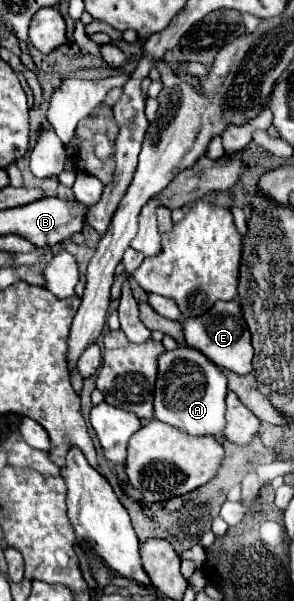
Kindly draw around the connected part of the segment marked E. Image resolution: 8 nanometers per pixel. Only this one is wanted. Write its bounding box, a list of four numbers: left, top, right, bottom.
[182,301,252,375]

